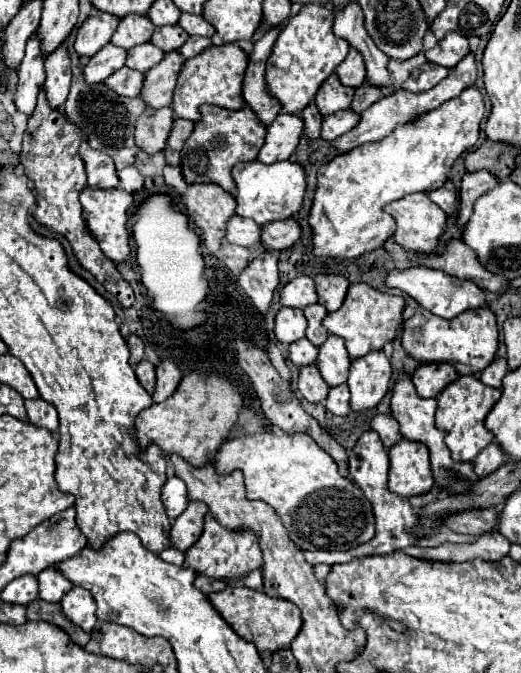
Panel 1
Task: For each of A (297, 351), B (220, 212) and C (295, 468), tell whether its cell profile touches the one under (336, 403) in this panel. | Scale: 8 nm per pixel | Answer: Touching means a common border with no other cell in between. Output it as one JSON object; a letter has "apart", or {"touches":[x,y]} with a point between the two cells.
{"A":"apart","B":"apart","C":"apart"}

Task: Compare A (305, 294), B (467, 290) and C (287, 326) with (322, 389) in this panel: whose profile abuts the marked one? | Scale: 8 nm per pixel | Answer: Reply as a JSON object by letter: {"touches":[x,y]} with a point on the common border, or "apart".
{"A":"apart","B":"apart","C":"apart"}

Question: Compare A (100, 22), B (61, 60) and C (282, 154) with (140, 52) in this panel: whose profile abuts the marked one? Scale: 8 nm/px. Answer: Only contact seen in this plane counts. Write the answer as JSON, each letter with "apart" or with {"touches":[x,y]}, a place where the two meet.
{"A":"apart","B":"apart","C":"apart"}

